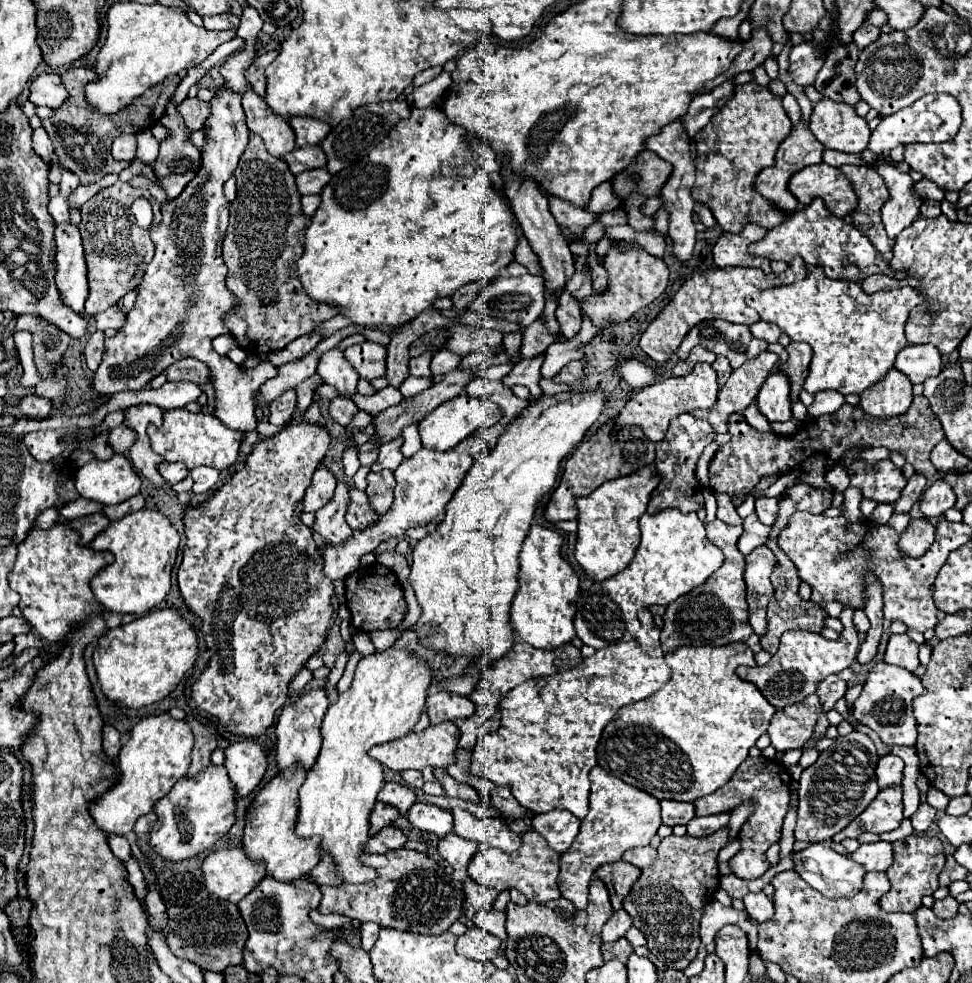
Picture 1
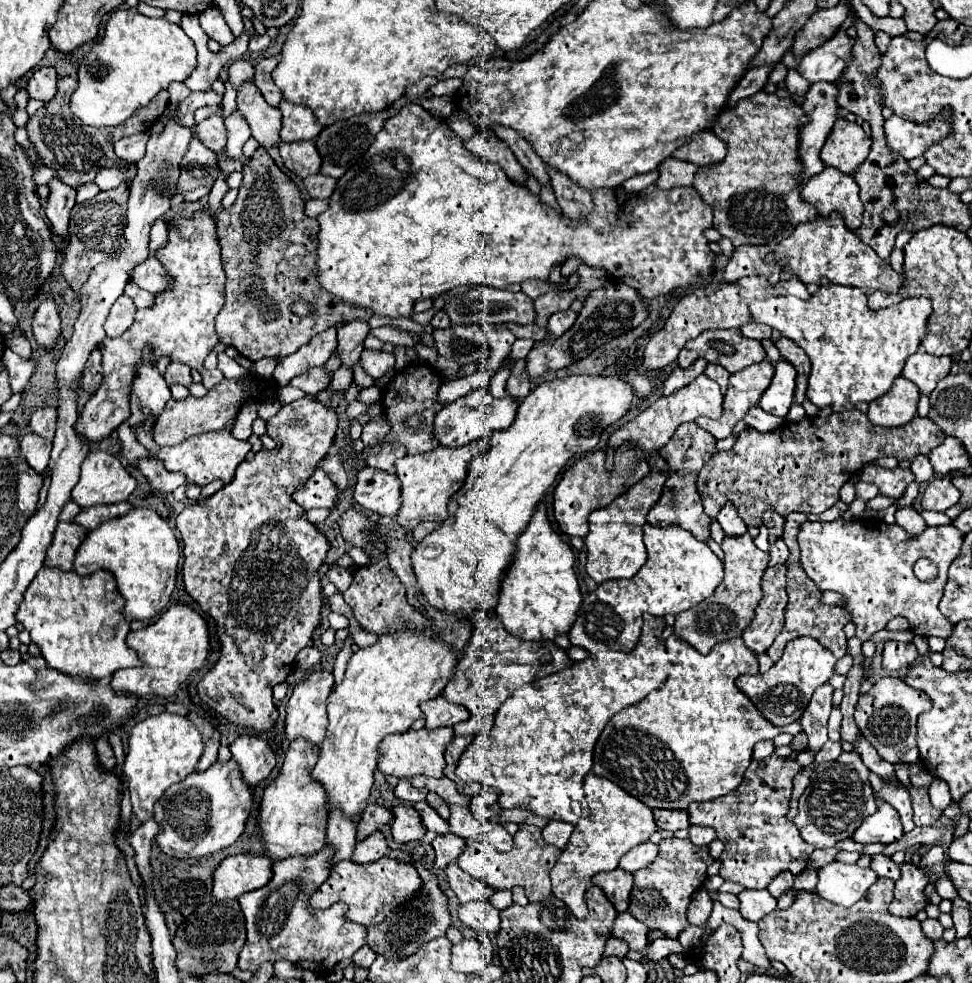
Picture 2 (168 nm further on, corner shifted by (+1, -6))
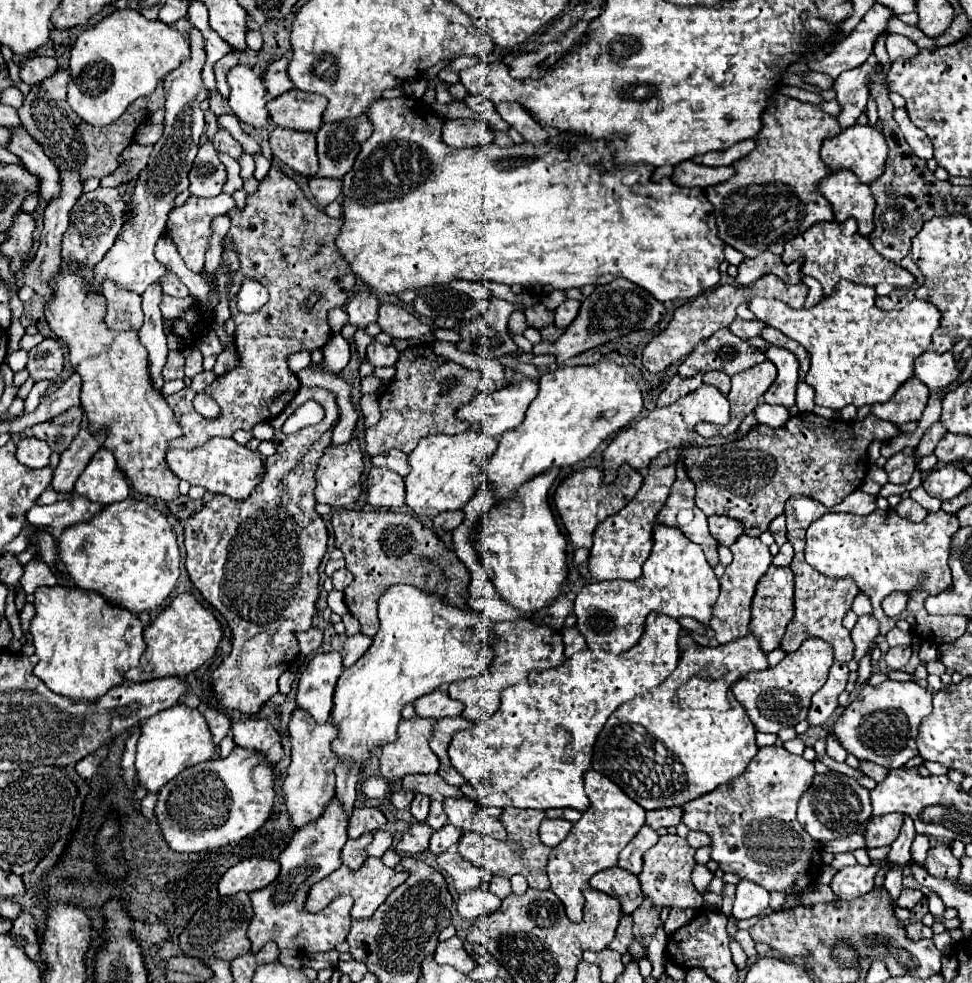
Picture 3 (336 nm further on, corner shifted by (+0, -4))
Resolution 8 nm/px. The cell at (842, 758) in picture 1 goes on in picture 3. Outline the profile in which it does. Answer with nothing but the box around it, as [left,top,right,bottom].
[797,770,873,842]

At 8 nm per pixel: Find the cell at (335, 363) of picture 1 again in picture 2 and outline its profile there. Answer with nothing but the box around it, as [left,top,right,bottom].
[338,320,370,368]

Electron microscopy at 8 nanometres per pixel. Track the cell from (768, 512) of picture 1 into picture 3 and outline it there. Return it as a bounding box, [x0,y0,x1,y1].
[769,514,787,546]

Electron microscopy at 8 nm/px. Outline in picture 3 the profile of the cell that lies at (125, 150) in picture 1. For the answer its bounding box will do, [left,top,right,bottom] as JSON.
[137,124,163,144]

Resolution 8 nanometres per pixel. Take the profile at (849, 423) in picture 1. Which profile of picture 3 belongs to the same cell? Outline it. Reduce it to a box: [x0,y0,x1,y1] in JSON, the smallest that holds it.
[685,412,903,536]

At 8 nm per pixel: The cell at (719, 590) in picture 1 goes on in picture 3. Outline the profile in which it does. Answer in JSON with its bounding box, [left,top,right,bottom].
[709,534,771,644]

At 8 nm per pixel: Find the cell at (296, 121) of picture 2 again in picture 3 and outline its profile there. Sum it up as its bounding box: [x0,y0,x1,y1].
[267,90,325,132]

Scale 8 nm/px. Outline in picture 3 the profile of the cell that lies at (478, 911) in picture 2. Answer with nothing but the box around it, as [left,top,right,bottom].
[457,886,501,922]

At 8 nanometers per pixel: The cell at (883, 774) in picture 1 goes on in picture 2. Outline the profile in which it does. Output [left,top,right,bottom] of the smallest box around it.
[870,774,914,832]

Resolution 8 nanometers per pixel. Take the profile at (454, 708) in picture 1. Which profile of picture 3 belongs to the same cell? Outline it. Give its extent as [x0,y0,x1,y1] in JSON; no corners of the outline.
[413,690,463,720]

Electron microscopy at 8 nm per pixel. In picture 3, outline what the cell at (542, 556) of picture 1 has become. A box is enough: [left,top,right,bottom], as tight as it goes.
[473,470,569,614]

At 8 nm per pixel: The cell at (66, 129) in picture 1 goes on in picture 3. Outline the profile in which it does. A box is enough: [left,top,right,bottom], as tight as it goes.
[17,70,165,182]

